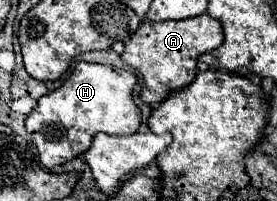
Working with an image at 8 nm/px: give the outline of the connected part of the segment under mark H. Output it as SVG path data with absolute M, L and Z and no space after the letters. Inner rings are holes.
M77 63L65 83L53 93L43 95L25 119L25 127L33 135L43 167L51 169L63 165L85 153L93 135L99 131L109 135L135 133L141 123L141 111L131 95L135 83L137 77L131 71L117 71L111 65L99 63Z

